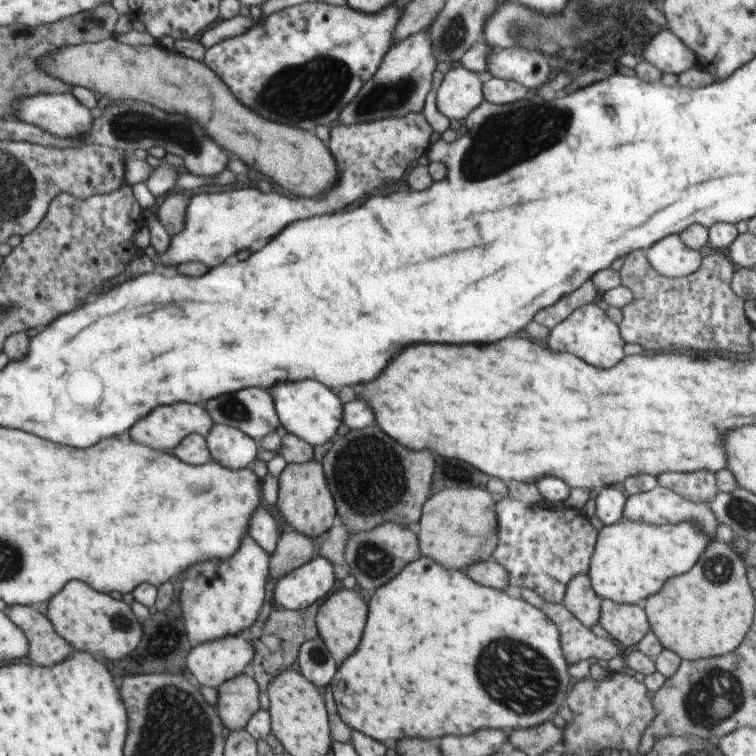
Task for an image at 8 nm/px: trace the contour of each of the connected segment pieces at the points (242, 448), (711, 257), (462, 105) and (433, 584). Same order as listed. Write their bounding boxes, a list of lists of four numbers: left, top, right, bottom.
[[205,425,260,471],[619,250,754,354],[434,65,486,120],[329,556,574,743]]

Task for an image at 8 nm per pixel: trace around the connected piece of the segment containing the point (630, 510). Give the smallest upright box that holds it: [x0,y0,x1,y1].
[622,485,719,538]

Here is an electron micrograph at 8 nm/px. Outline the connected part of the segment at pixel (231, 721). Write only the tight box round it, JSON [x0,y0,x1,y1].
[214,673,260,732]

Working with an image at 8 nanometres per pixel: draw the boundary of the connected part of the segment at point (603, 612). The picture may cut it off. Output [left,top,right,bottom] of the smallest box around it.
[599,599,651,648]

